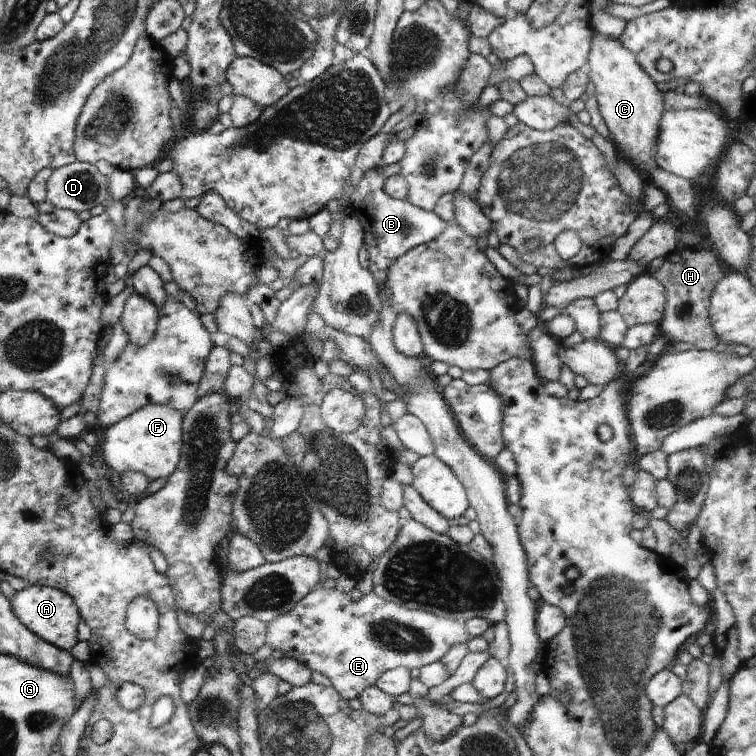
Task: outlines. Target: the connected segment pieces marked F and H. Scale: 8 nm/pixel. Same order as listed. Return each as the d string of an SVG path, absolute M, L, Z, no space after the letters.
M148 404L108 427L99 448L107 468L122 475L127 471L142 474L150 481L168 478L178 467L181 456L184 412L170 406Z
M679 246L666 258L664 264L652 273L666 288L665 312L658 326L671 344L687 342L693 344L696 349L711 350L721 343L709 318L714 288L725 276L718 260L718 254L711 247L696 251L691 247Z

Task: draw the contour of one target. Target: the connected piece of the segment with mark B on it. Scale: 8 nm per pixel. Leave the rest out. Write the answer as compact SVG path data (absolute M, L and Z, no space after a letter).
M377 169L371 171L360 180L347 203L347 208L348 212L359 220L363 229L363 246L370 257L367 270L375 282L382 286L386 281L389 265L395 259L420 244L435 240L452 222L445 222L433 211L413 206L407 199L392 199L383 190L385 178L378 174L379 172Z

